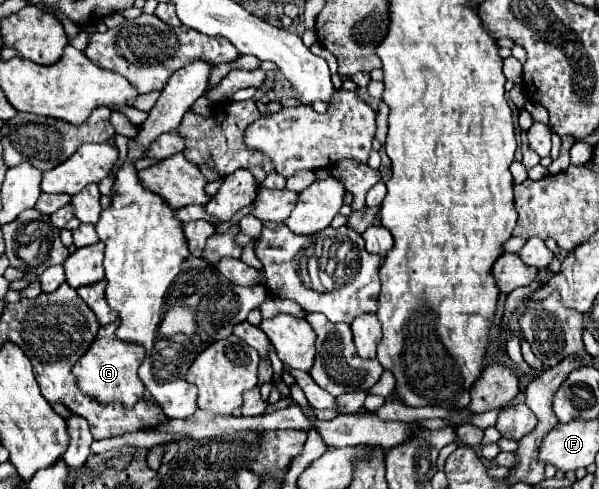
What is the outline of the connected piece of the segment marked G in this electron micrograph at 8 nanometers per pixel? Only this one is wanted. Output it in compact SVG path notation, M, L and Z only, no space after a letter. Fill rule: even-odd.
M119 319L101 327L89 351L75 363L73 373L77 377L77 385L83 393L93 397L99 403L115 403L121 401L127 409L135 405L135 401L143 399L145 385L137 375L141 361L145 359L145 349L137 343L119 341L115 337L115 329L119 327Z

